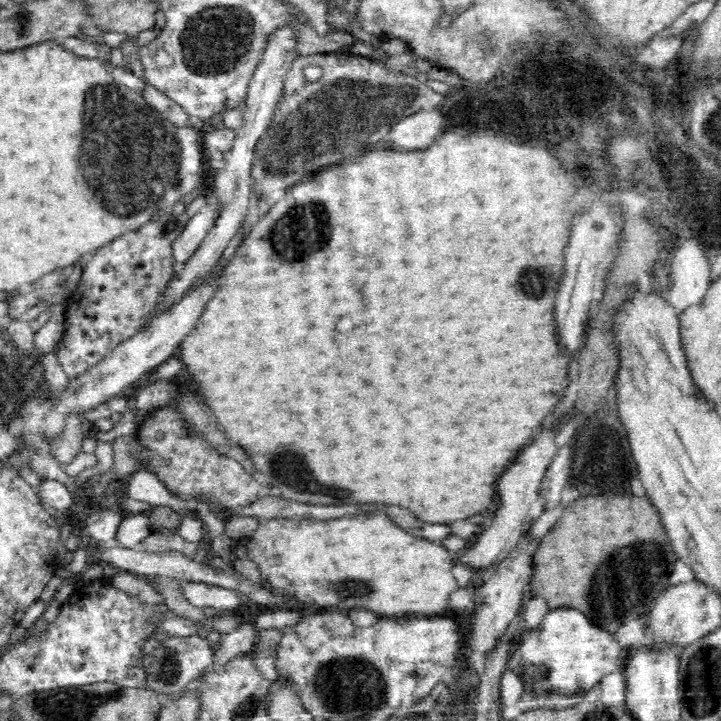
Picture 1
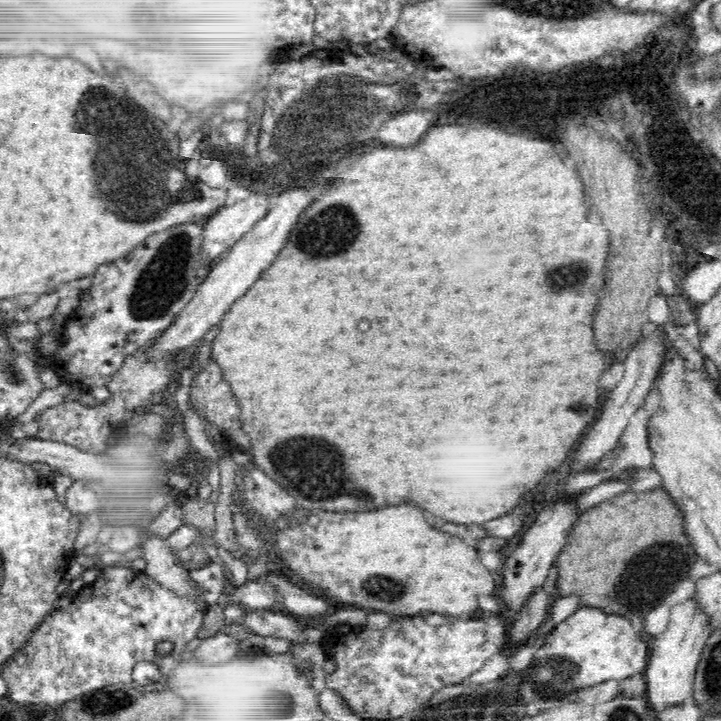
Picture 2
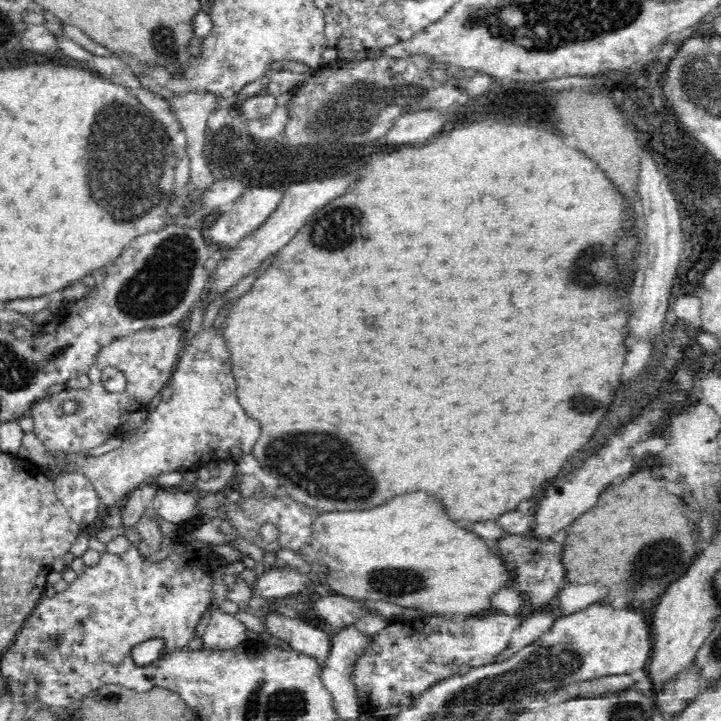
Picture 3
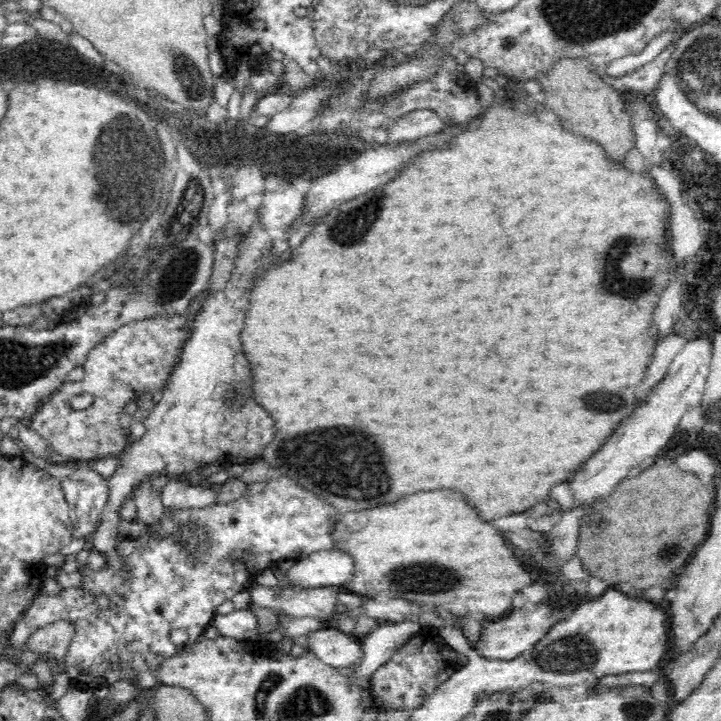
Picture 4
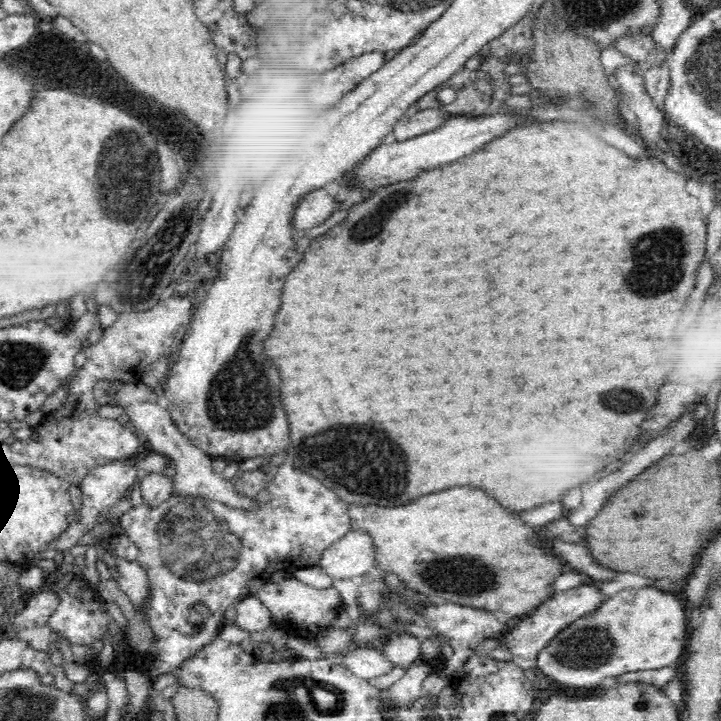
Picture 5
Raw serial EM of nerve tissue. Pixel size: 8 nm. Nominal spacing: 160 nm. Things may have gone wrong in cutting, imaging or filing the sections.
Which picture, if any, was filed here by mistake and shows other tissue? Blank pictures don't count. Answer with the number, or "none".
none

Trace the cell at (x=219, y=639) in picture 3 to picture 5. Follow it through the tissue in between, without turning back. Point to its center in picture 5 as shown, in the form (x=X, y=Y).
(x=252, y=616)

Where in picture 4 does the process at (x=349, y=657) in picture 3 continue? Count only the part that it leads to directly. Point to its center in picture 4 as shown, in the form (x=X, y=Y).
(x=387, y=640)

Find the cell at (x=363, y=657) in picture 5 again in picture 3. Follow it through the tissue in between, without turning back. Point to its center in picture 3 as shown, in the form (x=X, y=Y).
(x=313, y=642)

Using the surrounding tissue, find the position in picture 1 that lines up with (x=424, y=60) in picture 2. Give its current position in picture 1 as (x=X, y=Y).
(x=434, y=62)

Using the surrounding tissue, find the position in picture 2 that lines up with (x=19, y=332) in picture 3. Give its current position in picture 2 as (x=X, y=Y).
(x=29, y=334)

